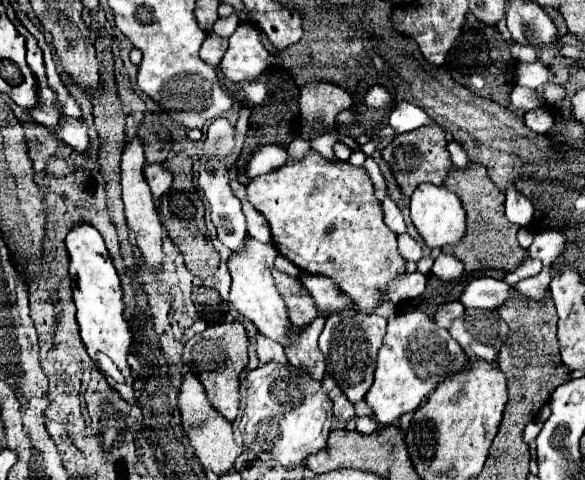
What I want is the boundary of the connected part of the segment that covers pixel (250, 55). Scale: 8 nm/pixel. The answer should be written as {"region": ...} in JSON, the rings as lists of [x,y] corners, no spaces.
{"region":[[[240,23],[238,29],[228,37],[228,51],[220,61],[220,71],[226,79],[252,81],[256,79],[268,65],[272,65],[274,57],[264,49],[258,31],[252,23]]]}

